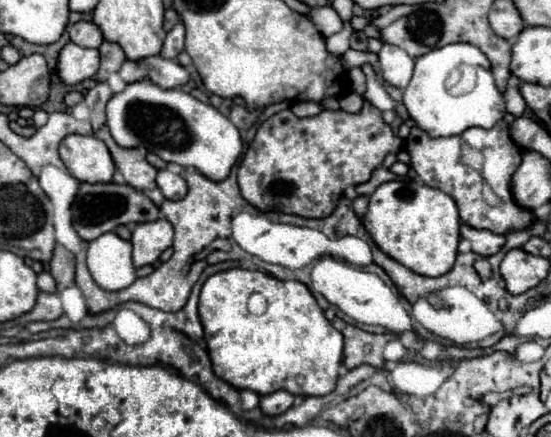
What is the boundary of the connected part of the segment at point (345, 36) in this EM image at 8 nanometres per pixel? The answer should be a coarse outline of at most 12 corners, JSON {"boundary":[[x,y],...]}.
{"boundary":[[345,22],[341,32],[327,38],[327,48],[345,54],[355,30]]}

